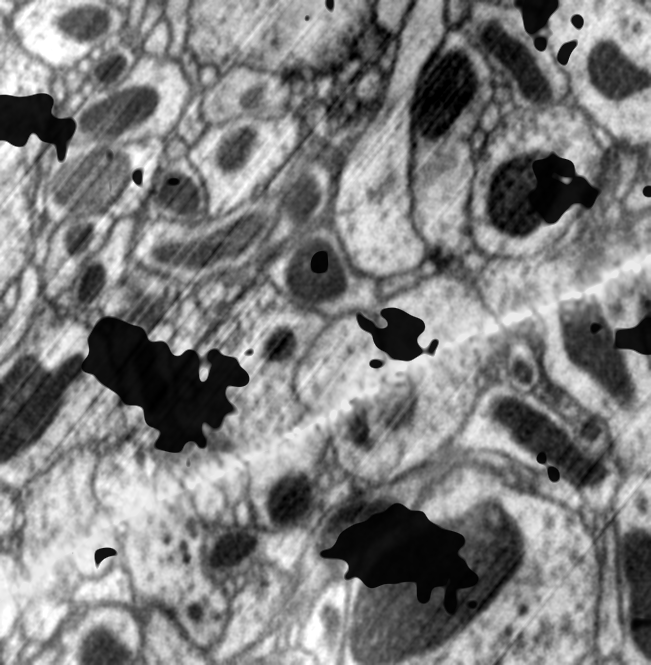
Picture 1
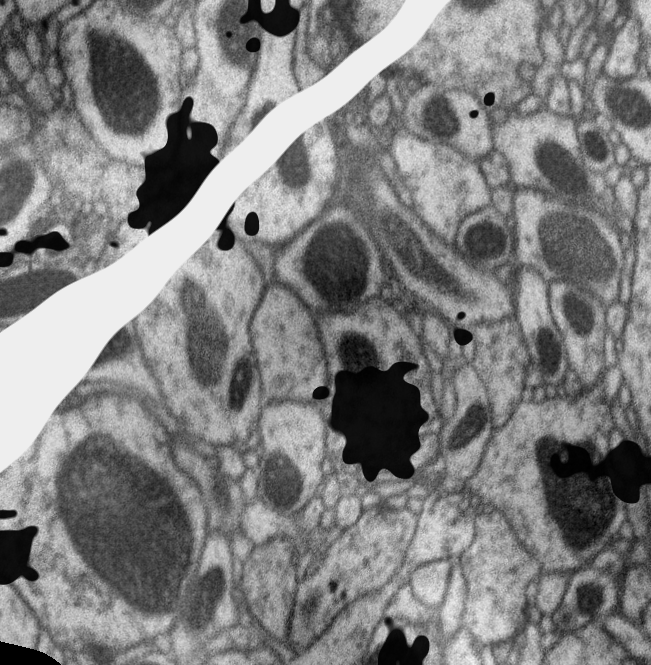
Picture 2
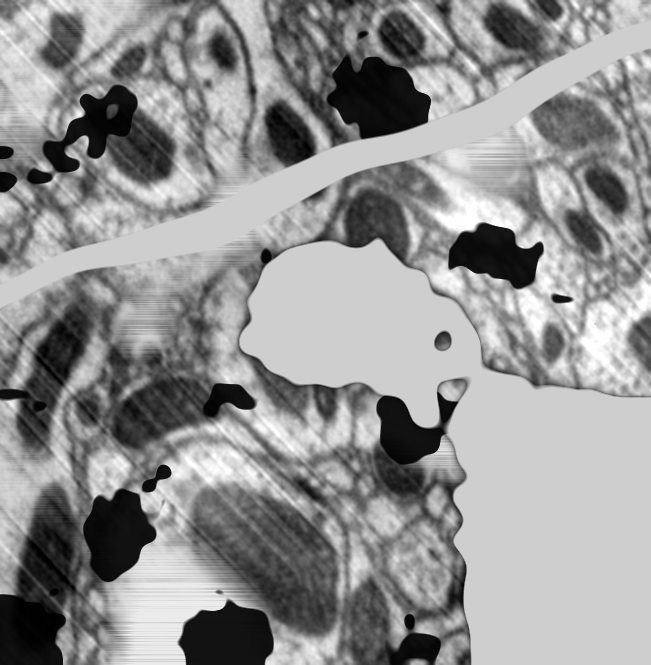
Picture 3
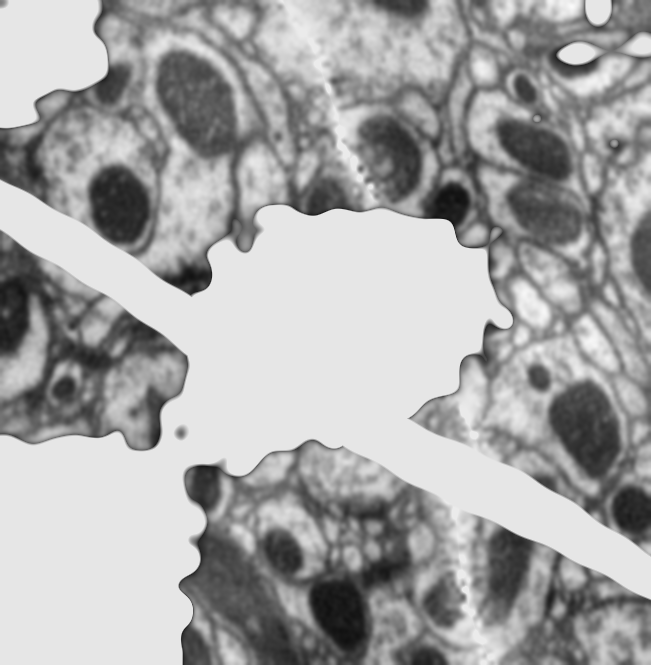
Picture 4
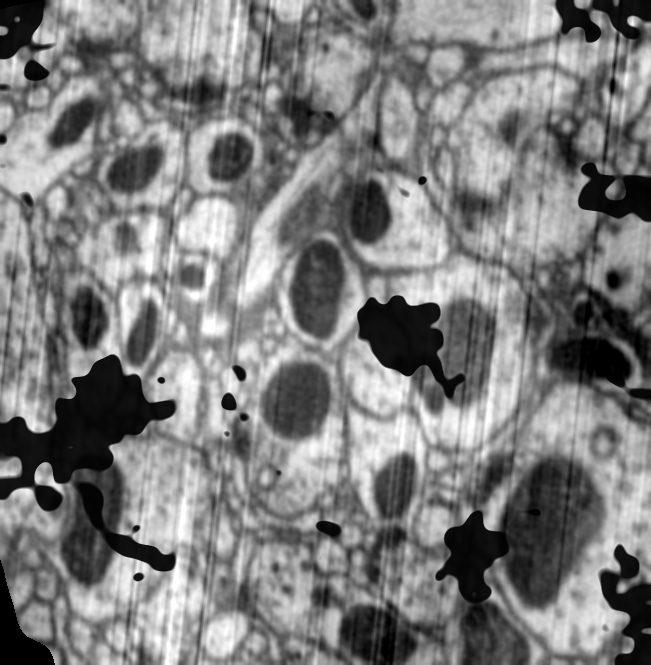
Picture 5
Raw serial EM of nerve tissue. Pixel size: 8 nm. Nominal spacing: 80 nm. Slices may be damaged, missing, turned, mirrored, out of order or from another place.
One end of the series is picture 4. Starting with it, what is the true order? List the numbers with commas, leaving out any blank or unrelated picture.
4, 1, 2, 3, 5

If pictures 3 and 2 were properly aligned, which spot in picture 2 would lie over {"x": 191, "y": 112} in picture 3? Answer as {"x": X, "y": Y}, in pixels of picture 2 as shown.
{"x": 185, "y": 76}

